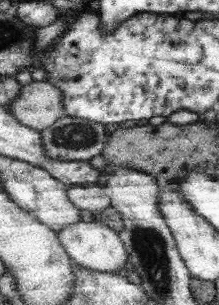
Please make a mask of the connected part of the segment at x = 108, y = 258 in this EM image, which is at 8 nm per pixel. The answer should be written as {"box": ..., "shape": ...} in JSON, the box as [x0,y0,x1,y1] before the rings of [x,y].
{"box":[59,220,130,272],"shape":[[[100,220],[80,221],[78,224],[63,228],[59,232],[59,239],[77,265],[94,271],[118,272],[120,268],[126,266],[126,262],[130,259],[127,245],[120,233]]]}

